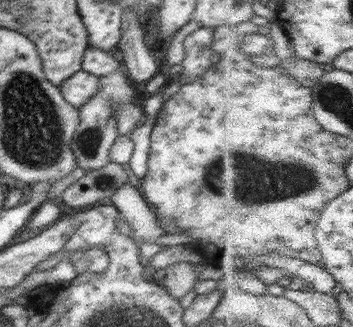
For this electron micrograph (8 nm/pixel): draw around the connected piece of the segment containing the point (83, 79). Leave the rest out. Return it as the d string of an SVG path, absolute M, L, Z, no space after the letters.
M83 69L75 72L71 78L67 78L63 84L59 84L59 90L67 102L76 109L81 108L87 100L93 98L99 92L99 77L85 72Z

